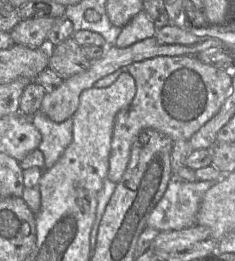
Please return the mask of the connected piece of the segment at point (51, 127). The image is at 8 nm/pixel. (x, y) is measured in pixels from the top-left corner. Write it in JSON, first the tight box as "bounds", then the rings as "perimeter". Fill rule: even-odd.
{"bounds":[29,110,72,170],"perimeter":[[[38,110],[29,120],[41,134],[38,150],[44,156],[44,170],[48,170],[56,164],[72,140],[72,118],[56,123]]]}

